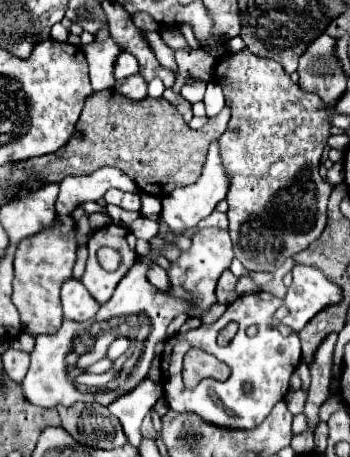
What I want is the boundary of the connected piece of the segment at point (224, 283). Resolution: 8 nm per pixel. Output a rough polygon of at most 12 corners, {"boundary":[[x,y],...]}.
{"boundary":[[229,269],[217,283],[217,301],[229,305],[237,297],[239,277]]}

